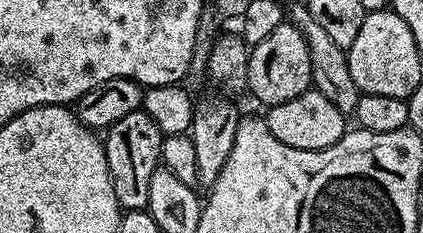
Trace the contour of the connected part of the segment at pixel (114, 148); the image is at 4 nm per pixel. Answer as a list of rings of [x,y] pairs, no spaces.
[[[144,109],[127,113],[115,121],[104,132],[105,156],[107,169],[115,189],[118,207],[125,211],[144,211],[147,208],[147,193],[151,189],[151,173],[155,173],[161,162],[162,133],[159,125],[151,121]]]

